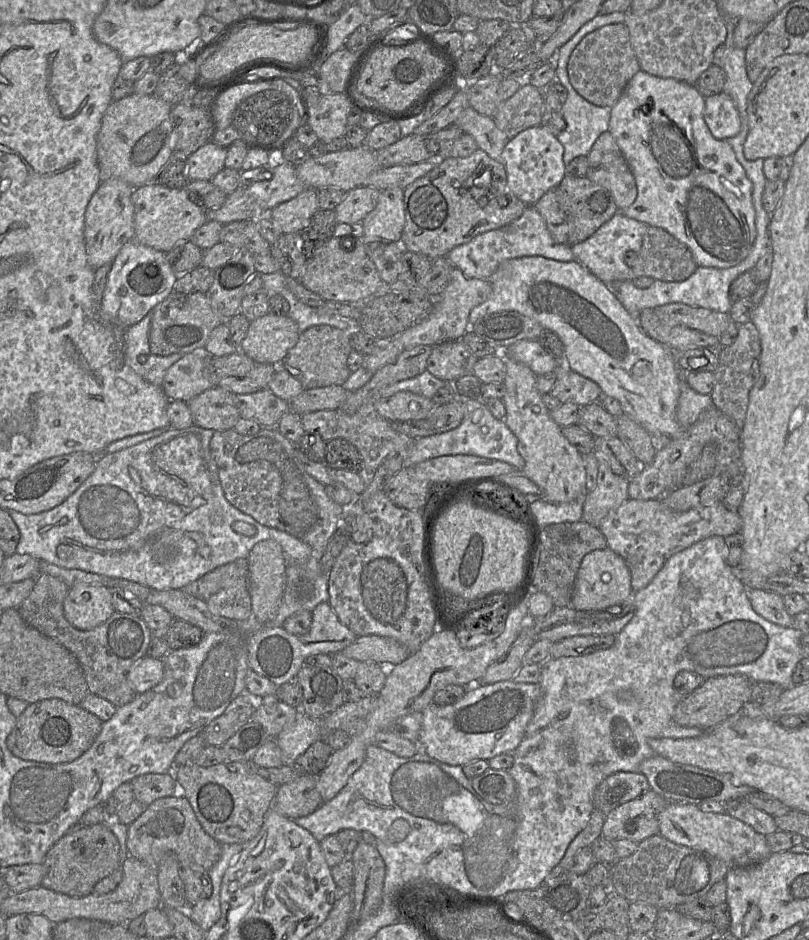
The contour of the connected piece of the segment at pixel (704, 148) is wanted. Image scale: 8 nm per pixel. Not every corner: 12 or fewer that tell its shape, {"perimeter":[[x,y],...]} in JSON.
{"perimeter":[[643,70],[608,129],[637,186],[619,212],[698,266],[755,242],[752,182],[696,85]]}

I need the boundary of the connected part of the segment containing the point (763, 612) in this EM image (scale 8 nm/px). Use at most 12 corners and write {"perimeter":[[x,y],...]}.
{"perimeter":[[748,589],[753,609],[765,619],[793,626],[783,596]]}

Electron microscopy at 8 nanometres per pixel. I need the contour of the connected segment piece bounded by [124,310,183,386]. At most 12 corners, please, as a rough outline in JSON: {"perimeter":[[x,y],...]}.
{"perimeter":[[152,310],[126,329],[127,364],[162,386],[166,371],[183,354],[151,351]]}

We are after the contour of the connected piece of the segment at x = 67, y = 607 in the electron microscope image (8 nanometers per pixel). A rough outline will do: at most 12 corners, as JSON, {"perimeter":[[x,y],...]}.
{"perimeter":[[109,588],[69,589],[64,616],[92,630],[115,613]]}

